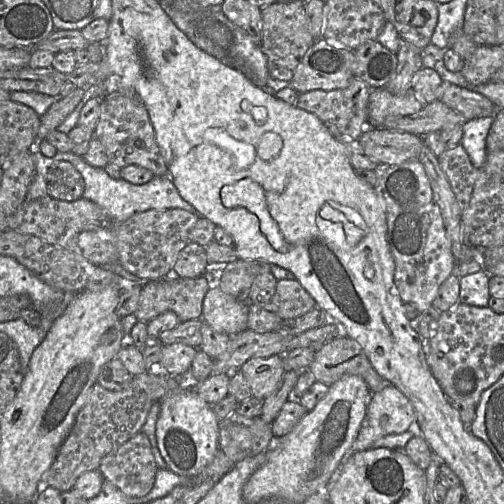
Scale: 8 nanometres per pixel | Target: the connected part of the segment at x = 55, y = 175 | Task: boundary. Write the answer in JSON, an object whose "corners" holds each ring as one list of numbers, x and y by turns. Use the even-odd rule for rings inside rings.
{"corners":[[55,162,46,175,48,195,57,200,73,202,83,196,85,182,69,162]]}

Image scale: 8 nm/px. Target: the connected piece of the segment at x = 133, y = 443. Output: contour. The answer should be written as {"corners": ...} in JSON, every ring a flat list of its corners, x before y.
{"corners":[[141,430,102,458,98,470,129,497,142,497,152,489,157,463,150,441]]}

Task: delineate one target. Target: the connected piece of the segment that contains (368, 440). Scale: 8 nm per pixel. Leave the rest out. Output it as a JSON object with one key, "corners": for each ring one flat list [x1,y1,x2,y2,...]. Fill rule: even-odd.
{"corners":[[389,384,383,390,372,393,357,437,340,467,355,452,372,448,378,438,408,431,414,421,414,408,397,387]]}

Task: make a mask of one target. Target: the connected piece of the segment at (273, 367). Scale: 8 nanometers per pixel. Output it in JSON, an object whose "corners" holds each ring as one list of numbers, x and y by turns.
{"corners":[[282,355,250,358,238,370,245,376,252,390,252,396,258,399,270,394,286,371]]}

